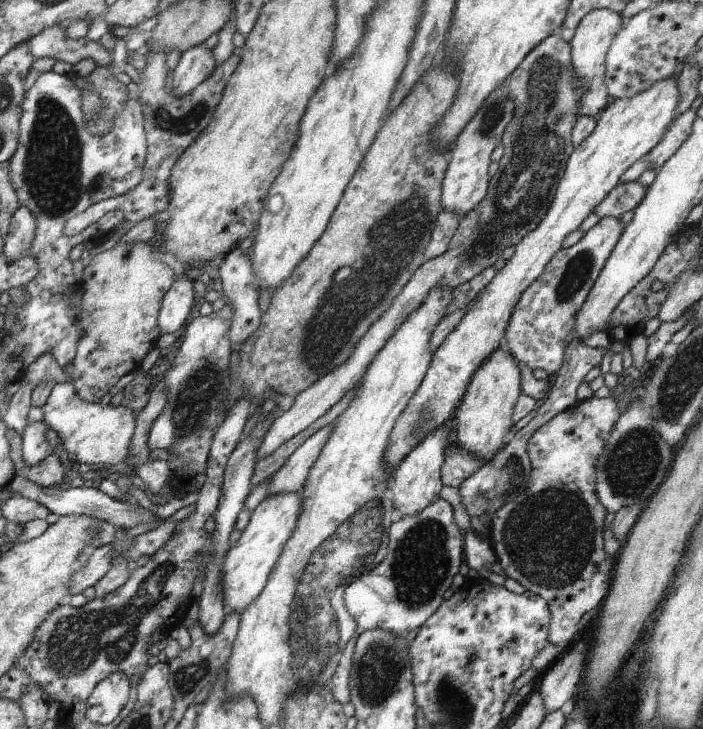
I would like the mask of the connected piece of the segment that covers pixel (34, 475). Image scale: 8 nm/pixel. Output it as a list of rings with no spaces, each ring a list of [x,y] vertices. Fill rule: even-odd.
[[[14,429],[6,430],[6,438],[11,446],[10,458],[14,464],[15,474],[28,478],[30,482],[43,487],[59,487],[64,483],[66,470],[60,462],[58,455],[50,454],[38,464],[28,466],[21,454],[20,434]]]

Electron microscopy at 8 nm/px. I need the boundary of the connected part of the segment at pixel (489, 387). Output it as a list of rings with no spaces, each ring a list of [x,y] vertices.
[[[498,346],[484,364],[472,374],[470,386],[466,388],[466,394],[462,402],[456,408],[458,446],[470,452],[478,465],[489,462],[496,452],[500,452],[510,435],[513,426],[512,414],[520,396],[521,371],[515,359]]]

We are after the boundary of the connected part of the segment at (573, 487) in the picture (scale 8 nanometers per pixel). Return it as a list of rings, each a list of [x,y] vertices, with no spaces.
[[[593,396],[577,401],[574,406],[556,414],[550,422],[536,430],[526,446],[531,462],[530,484],[514,502],[508,502],[493,512],[488,528],[488,540],[506,576],[519,582],[527,591],[541,596],[548,604],[551,616],[549,647],[567,647],[579,631],[580,618],[592,608],[600,609],[610,590],[616,556],[608,556],[604,550],[604,518],[607,510],[596,494],[596,463],[614,424],[620,418],[616,404],[612,396]]]

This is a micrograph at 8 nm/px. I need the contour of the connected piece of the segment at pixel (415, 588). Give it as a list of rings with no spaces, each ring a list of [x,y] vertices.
[[[436,499],[422,512],[404,516],[388,530],[388,550],[384,560],[372,572],[360,576],[346,587],[344,604],[357,627],[342,651],[340,664],[330,678],[330,688],[336,702],[350,702],[352,654],[362,632],[382,628],[396,636],[405,637],[410,630],[420,628],[444,601],[444,592],[452,586],[452,578],[465,561],[465,537],[454,520],[452,505]]]

